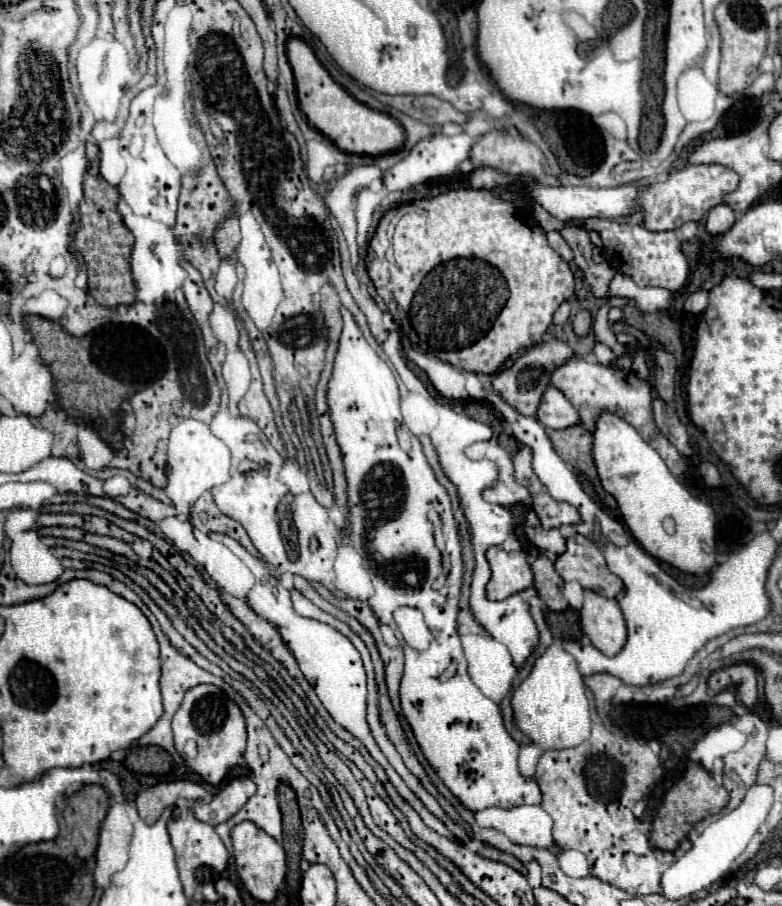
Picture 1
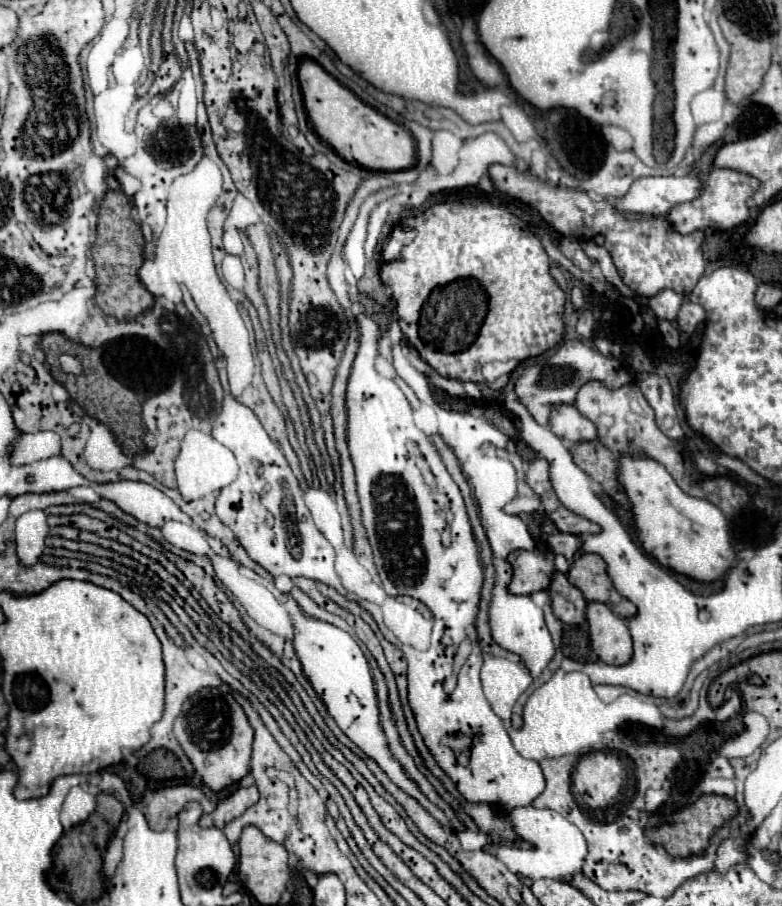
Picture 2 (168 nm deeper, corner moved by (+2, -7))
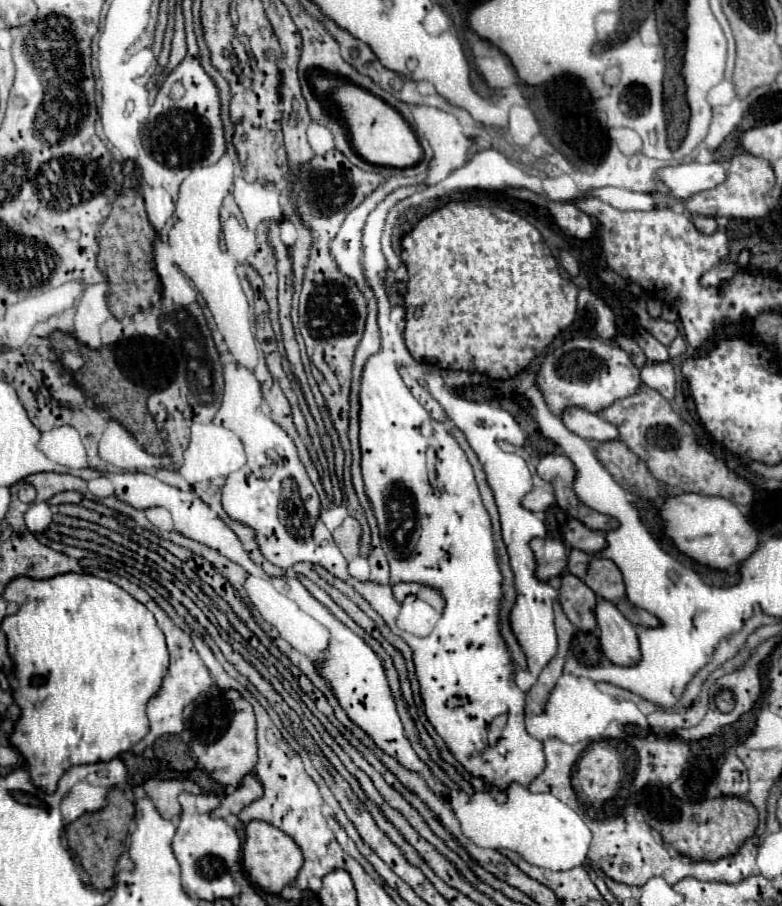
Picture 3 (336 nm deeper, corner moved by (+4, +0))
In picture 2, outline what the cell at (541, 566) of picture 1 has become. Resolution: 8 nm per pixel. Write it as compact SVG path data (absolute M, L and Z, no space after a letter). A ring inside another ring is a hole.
M555 572L551 578L551 584L547 588L551 596L553 614L565 622L565 624L581 624L585 620L585 598L581 590L573 588L567 582L567 576L563 572Z

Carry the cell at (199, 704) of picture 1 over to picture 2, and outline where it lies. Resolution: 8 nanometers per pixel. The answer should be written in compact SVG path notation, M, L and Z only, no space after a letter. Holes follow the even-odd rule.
M211 688L197 692L183 704L173 730L195 772L211 790L223 790L249 772L253 728L231 694L223 694Z

